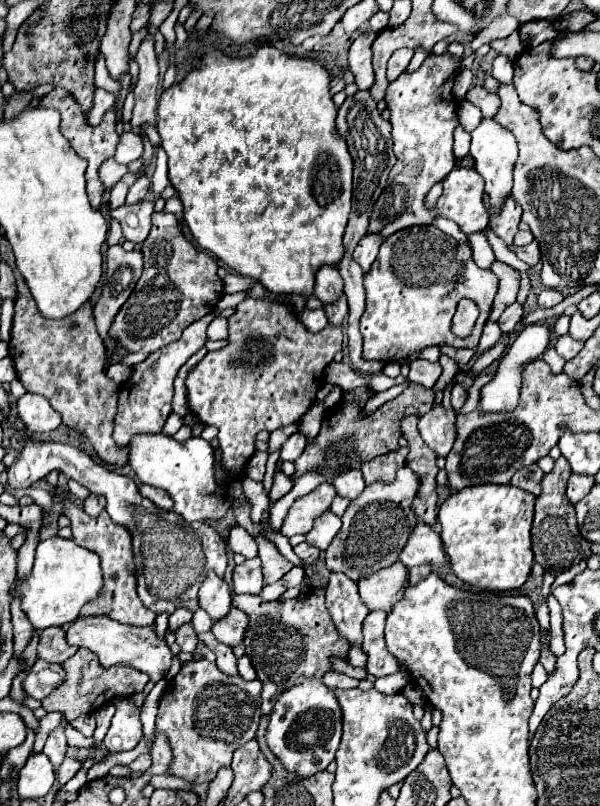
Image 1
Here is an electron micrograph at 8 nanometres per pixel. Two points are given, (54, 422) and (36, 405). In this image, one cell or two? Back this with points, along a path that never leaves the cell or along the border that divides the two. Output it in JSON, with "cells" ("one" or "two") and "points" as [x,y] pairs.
{"cells":"one","points":[[43,417]]}

